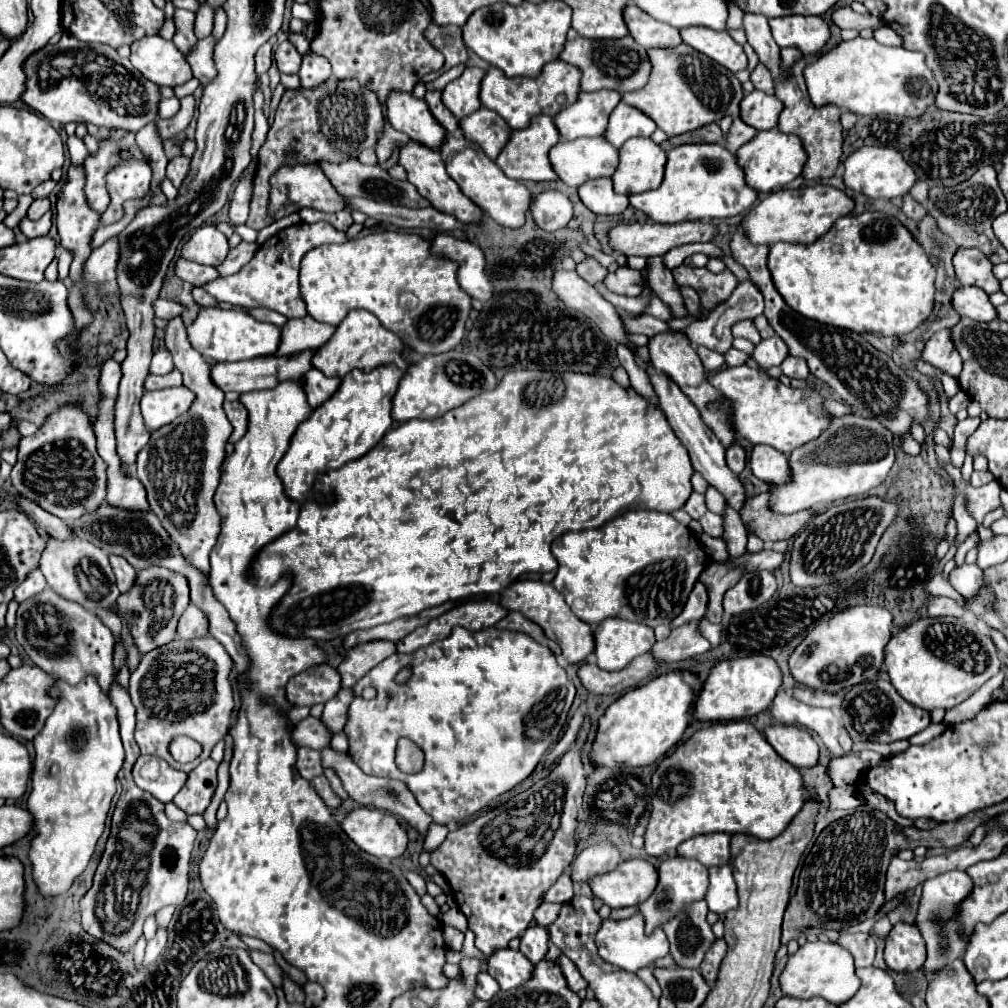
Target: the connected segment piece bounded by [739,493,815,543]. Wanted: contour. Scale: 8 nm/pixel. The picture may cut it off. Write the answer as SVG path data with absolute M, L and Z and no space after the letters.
M759 493L747 497L739 515L747 531L761 537L765 543L775 543L783 539L791 539L815 511L799 511L797 515L773 515L767 507L767 495Z

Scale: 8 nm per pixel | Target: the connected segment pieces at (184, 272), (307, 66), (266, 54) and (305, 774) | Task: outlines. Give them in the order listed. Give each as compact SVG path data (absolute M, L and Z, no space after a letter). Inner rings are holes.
M177 259L175 261L175 275L195 287L207 283L207 281L213 281L217 279L217 269L213 267L205 267L205 265L199 265L199 263L193 263L193 261L187 261L187 259Z
M307 53L303 55L303 63L301 63L301 85L303 87L315 87L317 83L323 83L325 79L329 79L331 75L331 63L327 57L317 55L317 53Z
M263 43L255 53L255 71L257 75L263 75L265 71L269 71L269 67L271 67L271 45Z
M301 747L301 749L297 751L297 763L295 763L295 767L297 767L299 775L301 775L303 779L307 779L307 781L323 773L321 755L319 755L317 751L309 749L309 747Z

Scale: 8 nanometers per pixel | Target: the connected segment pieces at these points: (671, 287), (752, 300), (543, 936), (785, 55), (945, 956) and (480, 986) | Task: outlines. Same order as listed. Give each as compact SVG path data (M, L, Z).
M661 257L649 259L649 285L655 291L655 295L673 311L673 317L681 319L687 317L687 309L683 305L683 297L679 291L679 285L675 283L671 271L667 267L663 267Z
M743 281L737 285L737 289L731 293L731 297L727 301L723 301L721 305L717 305L713 311L709 311L709 315L701 321L693 321L691 325L685 327L685 335L689 337L691 345L693 347L707 347L711 351L717 351L717 353L725 353L729 351L733 343L733 335L731 335L731 327L733 323L737 321L743 321L743 319L753 319L757 315L763 313L763 299L761 299L761 293L757 291L757 287L753 287L753 283L749 281Z
M529 925L525 929L525 935L521 937L521 947L519 951L535 965L539 961L545 959L547 955L547 945L549 945L549 935L547 929L537 927L537 925Z
M785 47L785 49L781 49L779 55L781 55L781 67L789 67L793 61L797 61L797 59L803 57L799 51L793 51L793 47Z
M957 869L941 873L941 875L925 881L923 897L921 897L917 919L915 919L917 927L921 929L923 939L927 943L927 961L923 965L925 971L937 971L937 969L945 967L947 963L951 963L951 959L959 959L965 953L965 941L957 933L955 917L957 917L957 905L961 903L961 899L965 899L965 895L969 895L971 889L973 889L973 881L969 879L969 875L965 871L957 871Z
M483 971L483 973L479 975L479 979L477 979L477 991L475 991L477 999L489 1001L489 999L493 999L497 993L499 993L499 983L497 983L489 973Z

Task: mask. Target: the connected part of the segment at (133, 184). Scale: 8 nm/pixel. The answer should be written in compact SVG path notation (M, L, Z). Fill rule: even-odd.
M121 161L113 171L107 175L107 187L111 195L111 203L107 211L101 215L101 225L111 225L119 221L125 211L123 203L129 199L143 199L149 193L151 171L145 161Z

